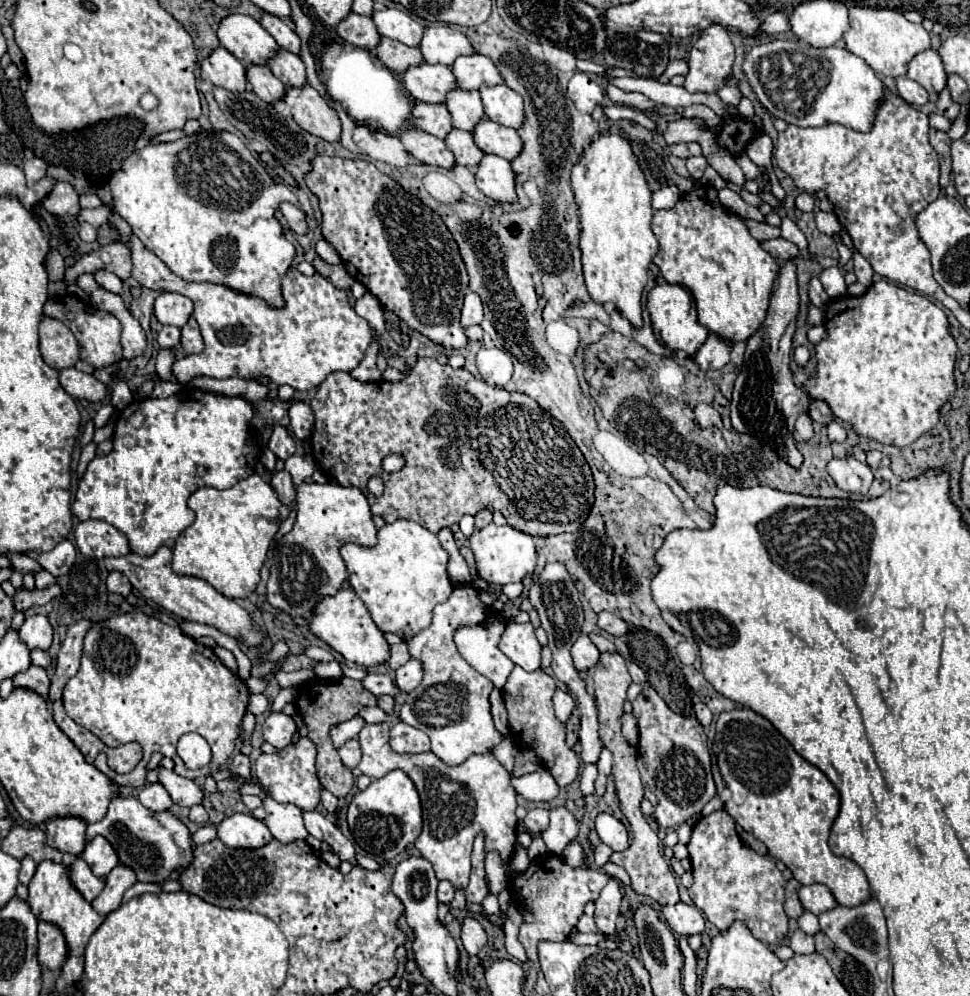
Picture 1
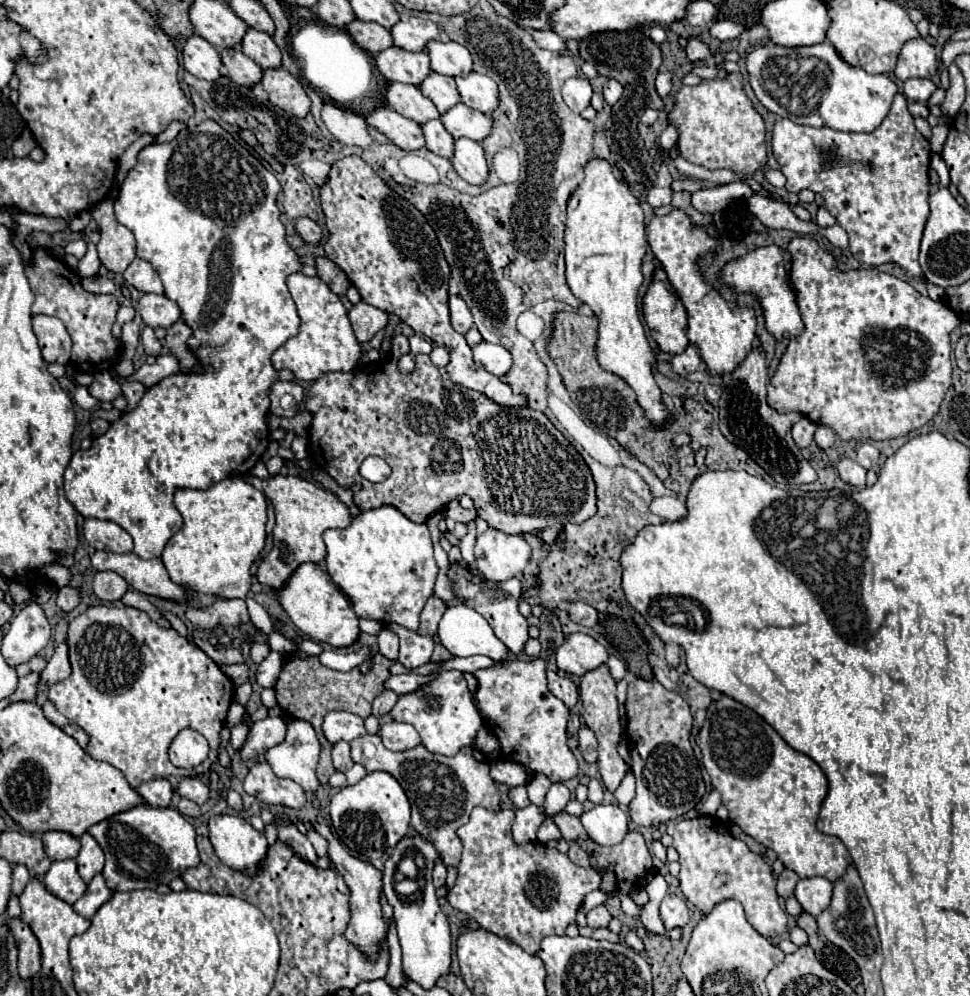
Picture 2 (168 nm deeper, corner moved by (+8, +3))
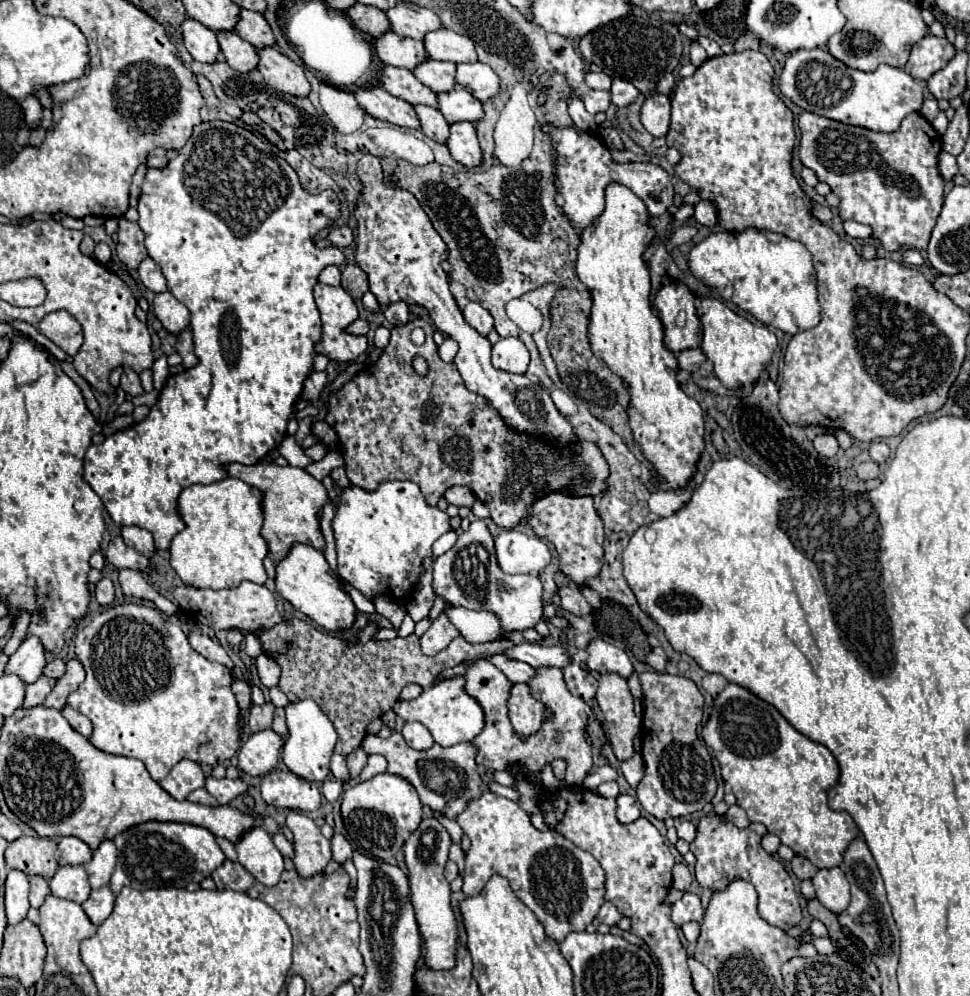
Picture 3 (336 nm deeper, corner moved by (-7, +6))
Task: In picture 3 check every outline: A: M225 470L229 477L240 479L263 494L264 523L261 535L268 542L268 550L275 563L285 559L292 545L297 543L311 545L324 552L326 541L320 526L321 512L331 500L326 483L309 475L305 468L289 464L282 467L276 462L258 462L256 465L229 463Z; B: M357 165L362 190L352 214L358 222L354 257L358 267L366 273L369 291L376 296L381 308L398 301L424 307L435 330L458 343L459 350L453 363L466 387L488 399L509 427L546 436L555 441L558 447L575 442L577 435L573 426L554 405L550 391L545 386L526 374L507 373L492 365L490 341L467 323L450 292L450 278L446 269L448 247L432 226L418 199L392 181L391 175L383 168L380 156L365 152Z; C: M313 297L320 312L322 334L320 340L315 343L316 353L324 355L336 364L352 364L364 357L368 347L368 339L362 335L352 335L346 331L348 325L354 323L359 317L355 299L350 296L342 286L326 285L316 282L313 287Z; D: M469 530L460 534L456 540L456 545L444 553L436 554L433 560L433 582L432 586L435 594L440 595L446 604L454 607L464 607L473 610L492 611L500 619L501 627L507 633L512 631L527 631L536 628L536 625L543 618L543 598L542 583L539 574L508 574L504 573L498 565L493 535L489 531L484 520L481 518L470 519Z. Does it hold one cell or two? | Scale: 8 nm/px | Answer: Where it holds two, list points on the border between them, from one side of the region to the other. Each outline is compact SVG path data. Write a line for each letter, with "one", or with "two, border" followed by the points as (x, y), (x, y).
A: one
B: one
C: one
D: one

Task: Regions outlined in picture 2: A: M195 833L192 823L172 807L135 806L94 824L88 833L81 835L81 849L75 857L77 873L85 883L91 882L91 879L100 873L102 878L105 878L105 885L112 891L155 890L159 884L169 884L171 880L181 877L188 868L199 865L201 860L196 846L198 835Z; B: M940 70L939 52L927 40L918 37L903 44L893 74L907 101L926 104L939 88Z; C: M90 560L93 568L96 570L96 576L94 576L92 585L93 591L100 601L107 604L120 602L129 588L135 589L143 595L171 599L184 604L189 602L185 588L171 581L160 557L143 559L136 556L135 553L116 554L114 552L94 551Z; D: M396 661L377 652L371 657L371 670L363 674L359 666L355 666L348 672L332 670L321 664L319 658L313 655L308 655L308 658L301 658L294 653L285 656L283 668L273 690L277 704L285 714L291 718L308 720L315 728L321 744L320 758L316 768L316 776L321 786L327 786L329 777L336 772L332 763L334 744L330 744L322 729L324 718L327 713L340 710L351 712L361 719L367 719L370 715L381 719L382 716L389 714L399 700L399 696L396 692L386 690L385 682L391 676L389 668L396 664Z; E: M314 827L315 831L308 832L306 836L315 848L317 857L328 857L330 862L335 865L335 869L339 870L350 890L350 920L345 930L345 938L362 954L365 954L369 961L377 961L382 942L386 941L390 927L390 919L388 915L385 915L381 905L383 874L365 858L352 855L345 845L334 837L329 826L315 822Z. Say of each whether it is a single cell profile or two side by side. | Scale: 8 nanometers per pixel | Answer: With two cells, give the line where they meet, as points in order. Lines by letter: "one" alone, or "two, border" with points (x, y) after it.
A: two, border (87, 833), (103, 852), (103, 865), (100, 872)
B: two, border (937, 78), (910, 77), (900, 84)
C: two, border (96, 571), (115, 571), (129, 587)
D: two, border (385, 688), (372, 702), (372, 714)
E: two, border (315, 831), (326, 839), (328, 856)

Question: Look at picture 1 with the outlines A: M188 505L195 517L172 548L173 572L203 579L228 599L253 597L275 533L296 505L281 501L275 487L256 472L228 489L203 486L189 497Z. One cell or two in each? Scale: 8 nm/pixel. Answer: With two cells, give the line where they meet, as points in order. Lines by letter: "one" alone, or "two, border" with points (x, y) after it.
A: one

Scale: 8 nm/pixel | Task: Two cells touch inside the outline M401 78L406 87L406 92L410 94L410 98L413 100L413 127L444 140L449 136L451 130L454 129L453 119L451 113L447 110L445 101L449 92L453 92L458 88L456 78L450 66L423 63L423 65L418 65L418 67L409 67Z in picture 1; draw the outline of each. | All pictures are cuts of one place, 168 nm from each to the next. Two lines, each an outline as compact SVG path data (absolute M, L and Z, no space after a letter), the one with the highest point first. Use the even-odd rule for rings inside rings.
M423 63L409 67L401 77L413 102L445 104L449 92L458 88L450 66Z
M413 102L412 125L444 140L453 128L453 119L445 104Z

